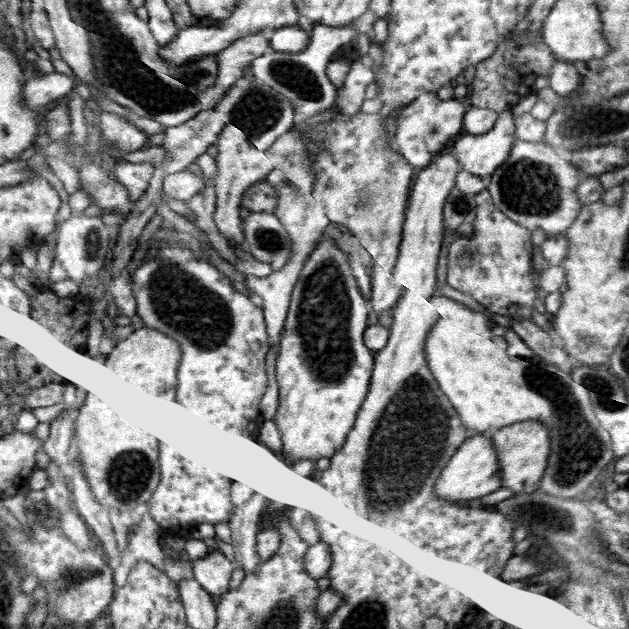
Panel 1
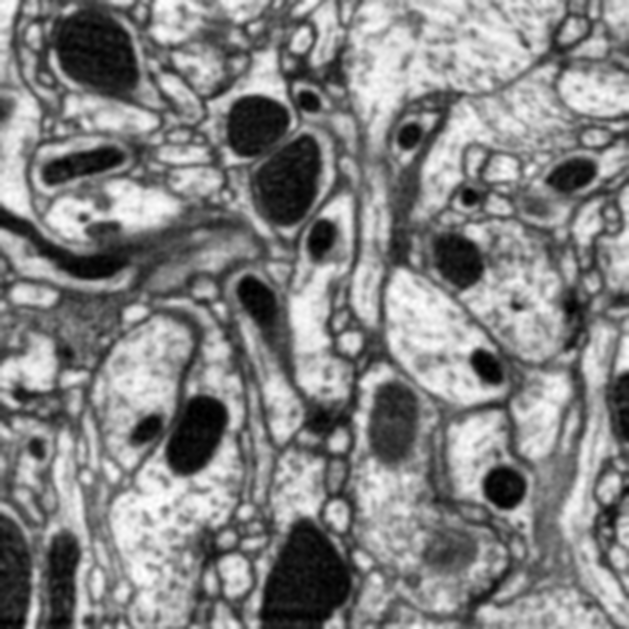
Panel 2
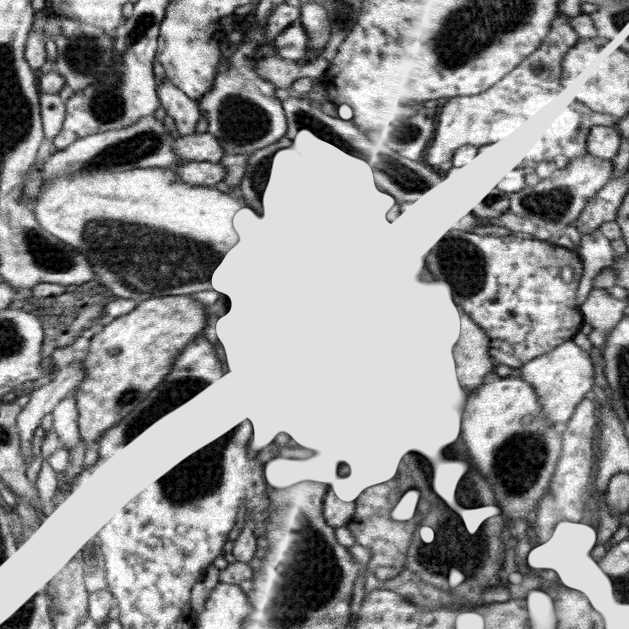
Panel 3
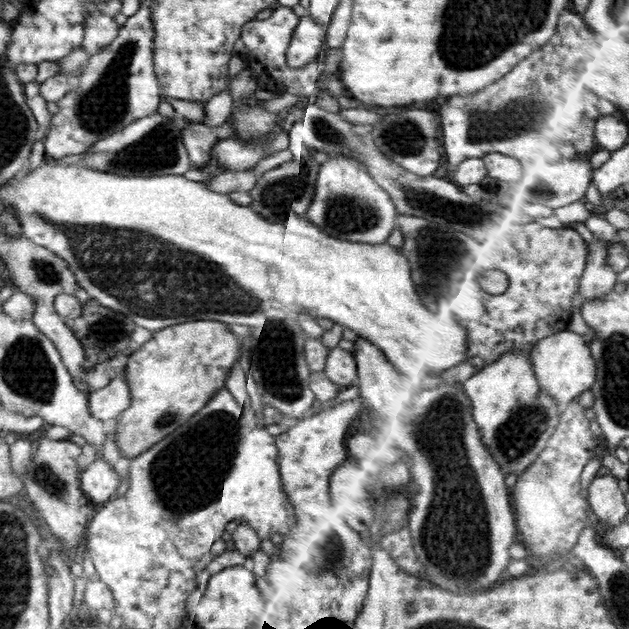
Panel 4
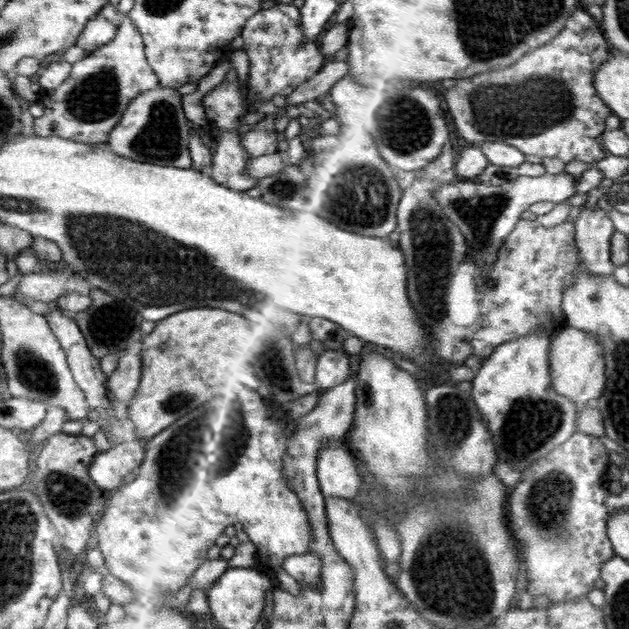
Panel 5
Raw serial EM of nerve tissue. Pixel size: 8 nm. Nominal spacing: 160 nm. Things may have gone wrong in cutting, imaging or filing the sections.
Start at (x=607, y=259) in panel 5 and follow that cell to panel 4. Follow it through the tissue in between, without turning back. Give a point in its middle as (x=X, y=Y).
(x=599, y=280)

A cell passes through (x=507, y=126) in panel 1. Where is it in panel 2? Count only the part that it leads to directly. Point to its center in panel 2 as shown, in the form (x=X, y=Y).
(x=503, y=168)

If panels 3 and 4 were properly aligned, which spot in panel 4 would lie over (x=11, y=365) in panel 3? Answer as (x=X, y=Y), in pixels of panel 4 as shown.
(x=39, y=396)

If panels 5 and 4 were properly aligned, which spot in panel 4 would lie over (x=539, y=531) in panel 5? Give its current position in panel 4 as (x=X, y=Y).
(x=532, y=516)

